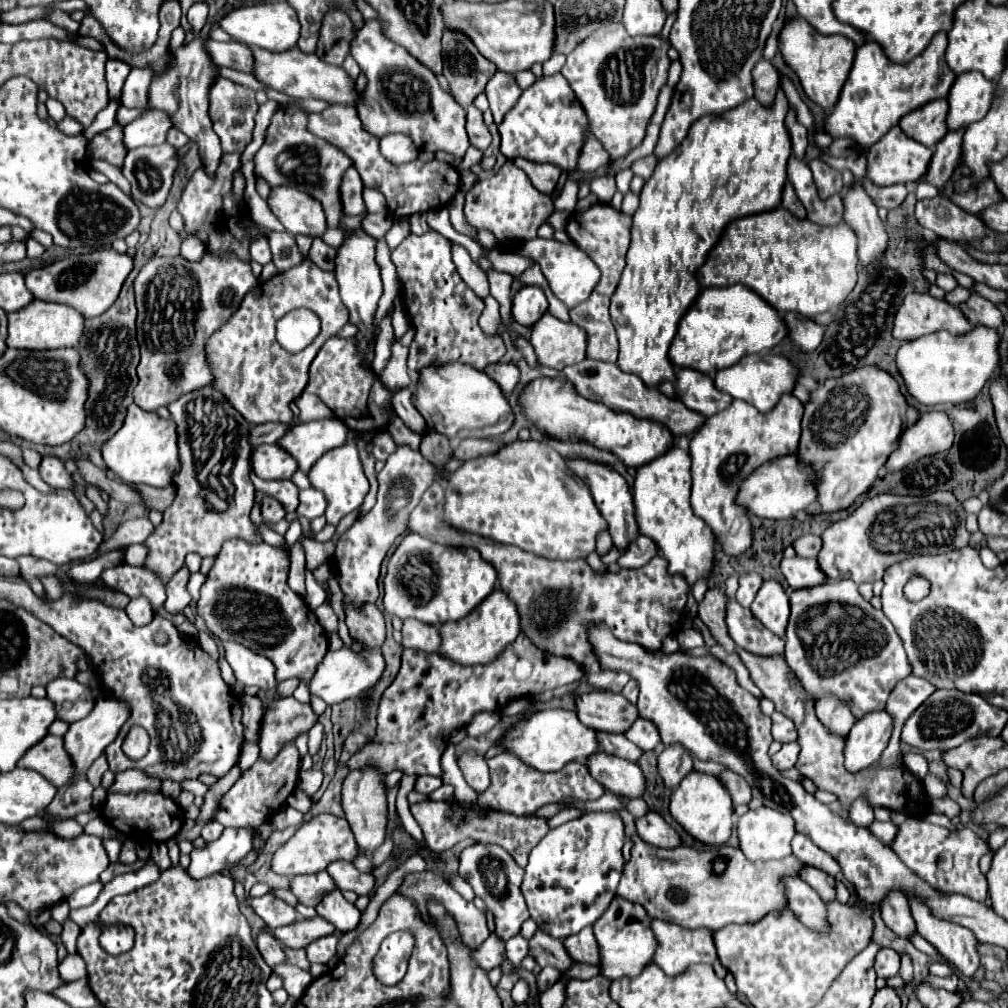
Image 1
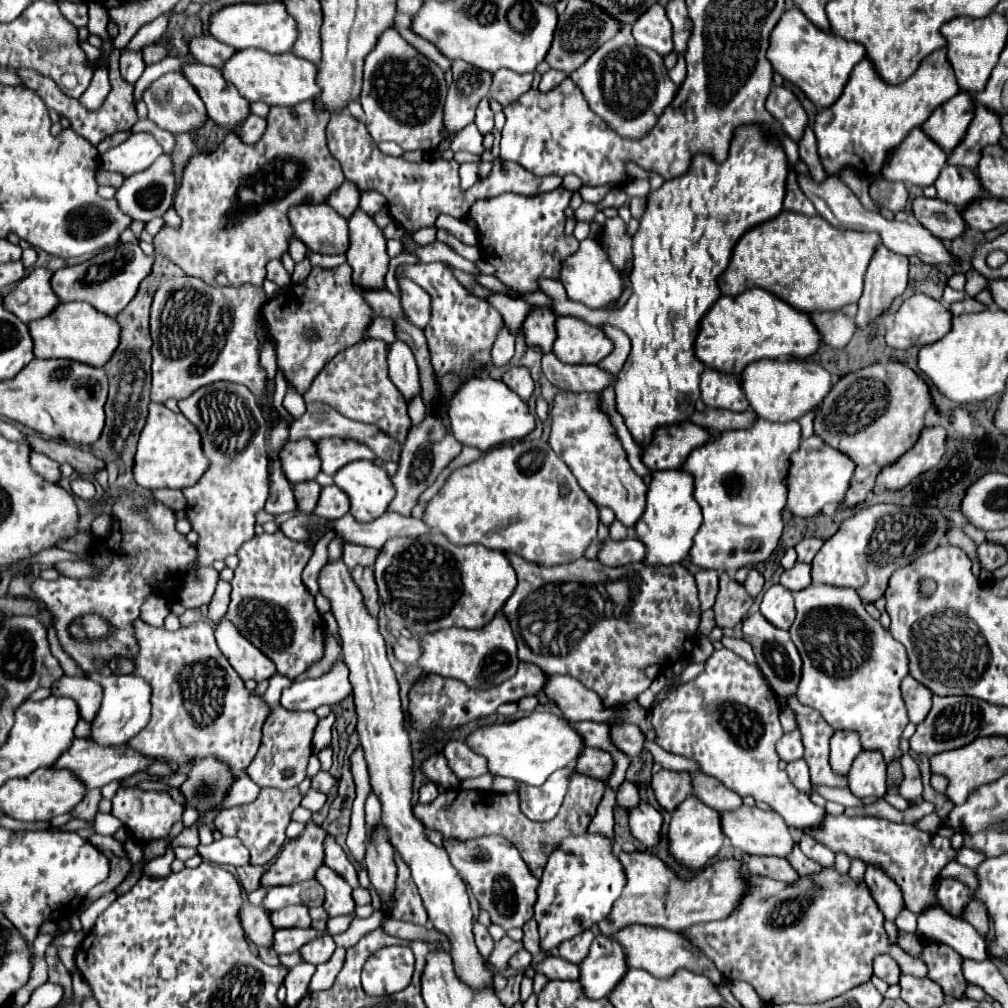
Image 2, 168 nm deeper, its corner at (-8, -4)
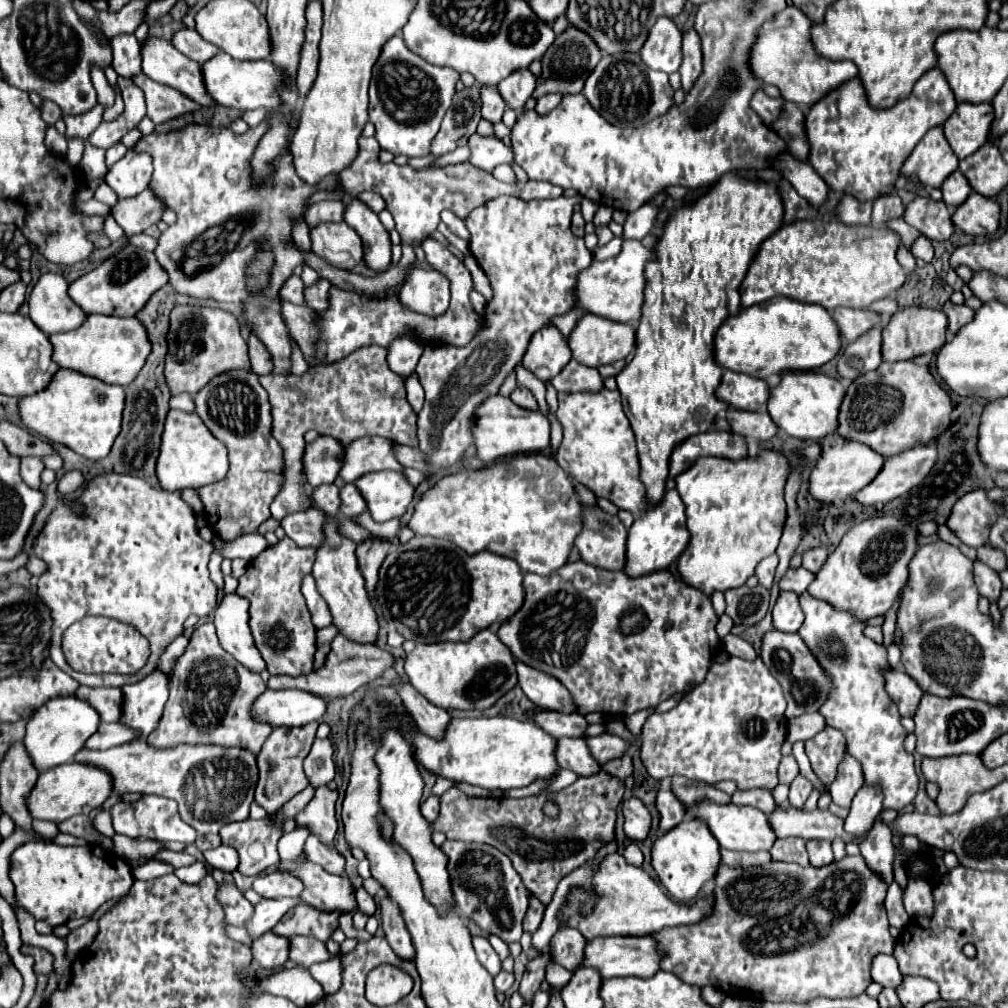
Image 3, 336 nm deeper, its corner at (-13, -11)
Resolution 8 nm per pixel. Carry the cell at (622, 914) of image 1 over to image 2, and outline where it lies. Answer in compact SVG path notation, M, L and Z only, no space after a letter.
M596 934L588 956L584 958L582 966L582 986L588 994L588 998L606 998L618 982L626 976L628 964L626 964L626 952L610 936Z

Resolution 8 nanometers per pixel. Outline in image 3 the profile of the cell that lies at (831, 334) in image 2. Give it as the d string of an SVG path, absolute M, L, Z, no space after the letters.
M835 309L833 313L835 321L839 323L841 335L851 343L855 339L859 339L863 333L867 333L869 329L877 327L881 323L881 315L869 309Z

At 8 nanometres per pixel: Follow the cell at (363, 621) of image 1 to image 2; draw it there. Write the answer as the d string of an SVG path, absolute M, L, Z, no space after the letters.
M362 566L354 568L354 570L352 570L352 580L354 580L356 586L360 588L360 592L362 592L362 596L364 596L364 604L366 604L370 616L378 618L380 606L378 606L378 590L376 590L376 582L374 582L374 572L372 572L372 568L362 568Z

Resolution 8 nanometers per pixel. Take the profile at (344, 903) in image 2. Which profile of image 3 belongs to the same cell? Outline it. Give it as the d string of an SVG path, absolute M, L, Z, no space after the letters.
M281 861L277 865L277 871L289 873L291 877L303 881L305 889L299 895L301 903L313 905L323 911L339 909L343 913L349 913L357 909L349 877L335 877L327 873L321 865L315 865L311 861Z

